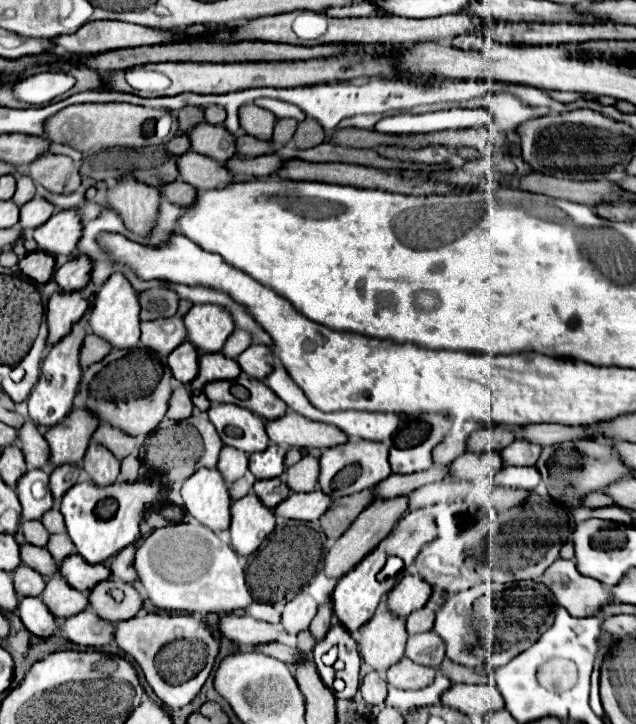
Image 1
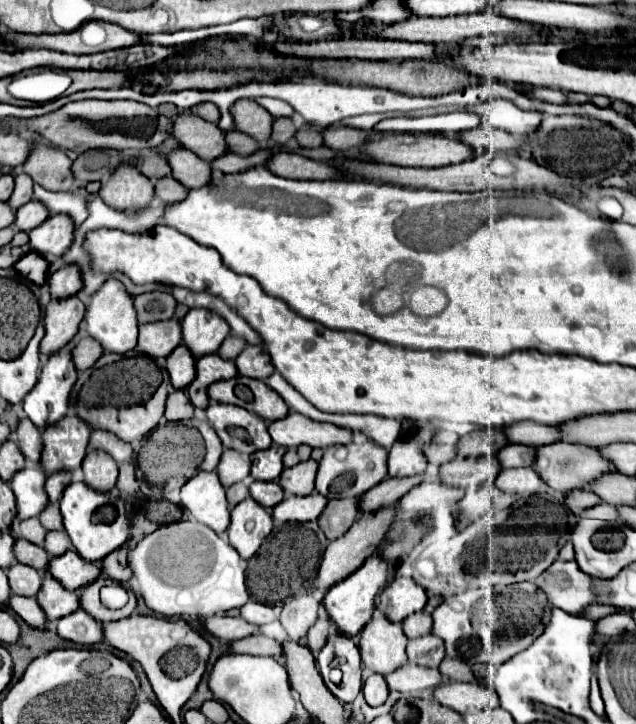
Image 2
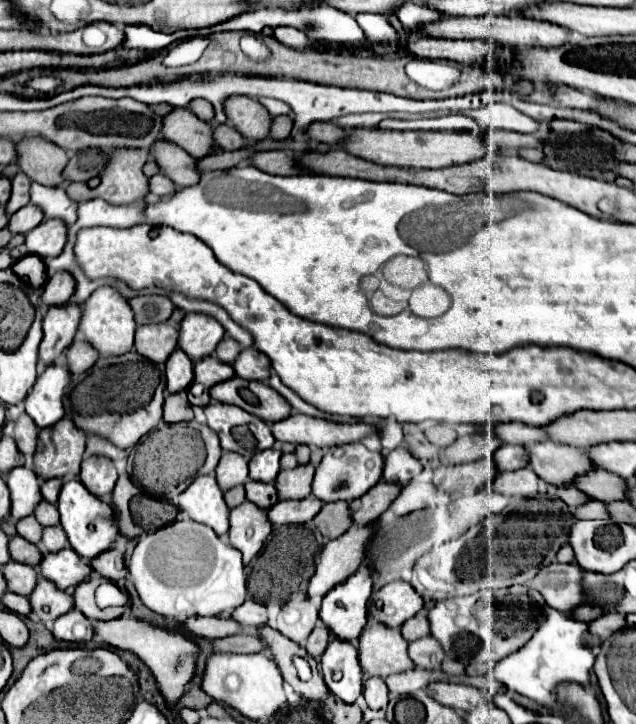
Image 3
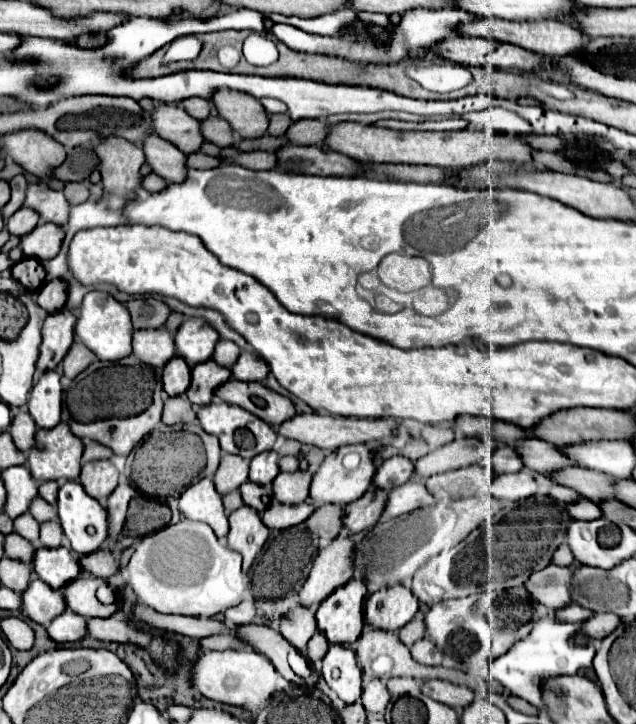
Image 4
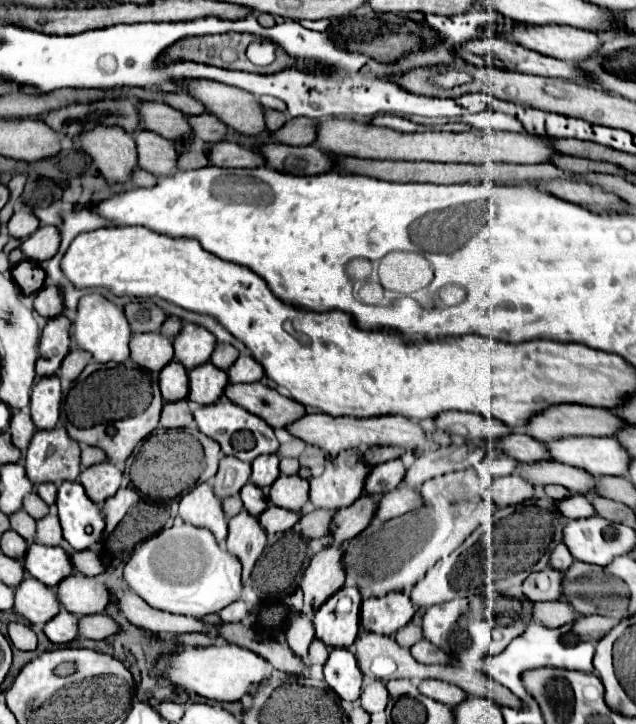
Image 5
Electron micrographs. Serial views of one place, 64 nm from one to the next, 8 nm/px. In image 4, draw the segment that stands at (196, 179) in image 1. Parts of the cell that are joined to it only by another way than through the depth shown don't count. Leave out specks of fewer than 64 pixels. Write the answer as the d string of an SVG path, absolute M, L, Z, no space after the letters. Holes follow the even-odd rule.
M150 134L142 142L142 150L146 156L146 164L152 168L152 172L162 176L166 182L182 182L186 178L186 154L168 140Z

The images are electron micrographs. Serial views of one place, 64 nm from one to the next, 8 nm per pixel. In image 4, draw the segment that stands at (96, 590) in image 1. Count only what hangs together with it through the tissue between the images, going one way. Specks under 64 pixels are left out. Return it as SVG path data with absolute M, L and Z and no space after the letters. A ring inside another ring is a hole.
M94 576L74 578L72 582L68 582L64 586L66 606L84 618L94 618L94 616L106 618L106 616L110 616L112 612L116 612L116 604L102 604L96 598L96 588L102 584L104 584L104 580L94 578Z

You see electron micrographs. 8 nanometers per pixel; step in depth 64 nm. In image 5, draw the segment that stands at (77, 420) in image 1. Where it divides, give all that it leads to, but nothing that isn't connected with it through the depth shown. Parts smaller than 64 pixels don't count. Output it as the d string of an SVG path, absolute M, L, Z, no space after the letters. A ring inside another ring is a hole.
M58 426L54 430L38 430L28 446L28 454L26 454L26 476L32 484L42 484L42 482L54 482L60 484L64 480L76 480L76 476L80 474L80 448L78 444L66 434L64 426ZM48 446L54 446L56 450L52 454L46 454Z

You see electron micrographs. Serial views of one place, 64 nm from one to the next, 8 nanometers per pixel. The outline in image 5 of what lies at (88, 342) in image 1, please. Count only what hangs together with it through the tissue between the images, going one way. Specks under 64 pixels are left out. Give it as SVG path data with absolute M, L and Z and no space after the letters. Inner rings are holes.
M72 348L72 350L68 352L68 356L62 360L62 366L60 366L60 378L70 380L70 382L76 380L90 360L92 360L92 356L90 356L88 352L78 350L78 348Z

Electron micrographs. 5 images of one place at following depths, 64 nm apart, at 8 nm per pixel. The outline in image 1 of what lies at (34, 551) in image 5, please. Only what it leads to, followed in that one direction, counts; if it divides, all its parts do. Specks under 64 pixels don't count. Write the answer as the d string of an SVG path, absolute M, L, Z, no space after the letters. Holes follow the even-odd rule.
M70 554L68 560L62 560L58 564L58 574L76 590L88 592L98 582L106 580L110 576L110 570L106 564L86 564L82 556Z

